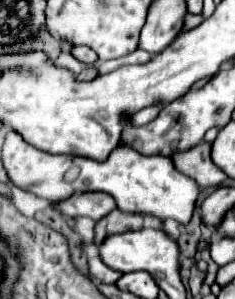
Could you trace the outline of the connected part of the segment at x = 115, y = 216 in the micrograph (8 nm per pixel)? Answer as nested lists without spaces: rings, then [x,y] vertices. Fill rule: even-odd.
[[[113,210],[105,218],[101,218],[95,226],[95,240],[97,244],[103,242],[111,234],[127,232],[127,230],[141,230],[143,228],[143,214],[125,214],[121,210]]]

